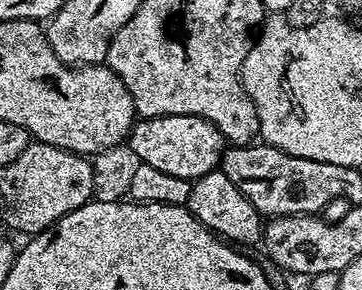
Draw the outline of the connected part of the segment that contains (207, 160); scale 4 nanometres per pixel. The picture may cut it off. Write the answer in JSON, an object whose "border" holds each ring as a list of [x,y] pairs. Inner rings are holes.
{"border":[[[169,115],[168,117],[139,118],[128,136],[128,146],[142,163],[160,169],[169,176],[191,181],[219,170],[222,152],[228,144],[220,129],[204,117],[191,115]]]}

